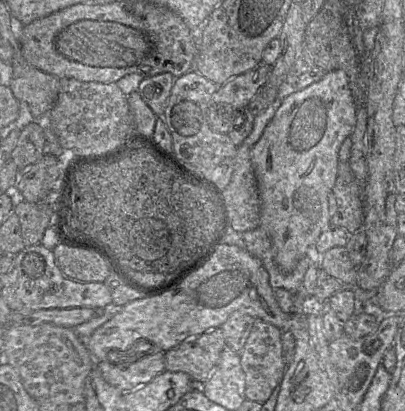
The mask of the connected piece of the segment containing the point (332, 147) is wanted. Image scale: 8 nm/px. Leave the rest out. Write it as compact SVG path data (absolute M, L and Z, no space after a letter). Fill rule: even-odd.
M341 69L328 71L322 79L302 90L290 92L283 100L260 139L251 147L250 156L260 198L260 227L271 239L274 261L288 274L297 263L312 253L322 231L330 224L335 197L332 192L339 163L338 151L356 124L357 104L349 87L347 74Z

